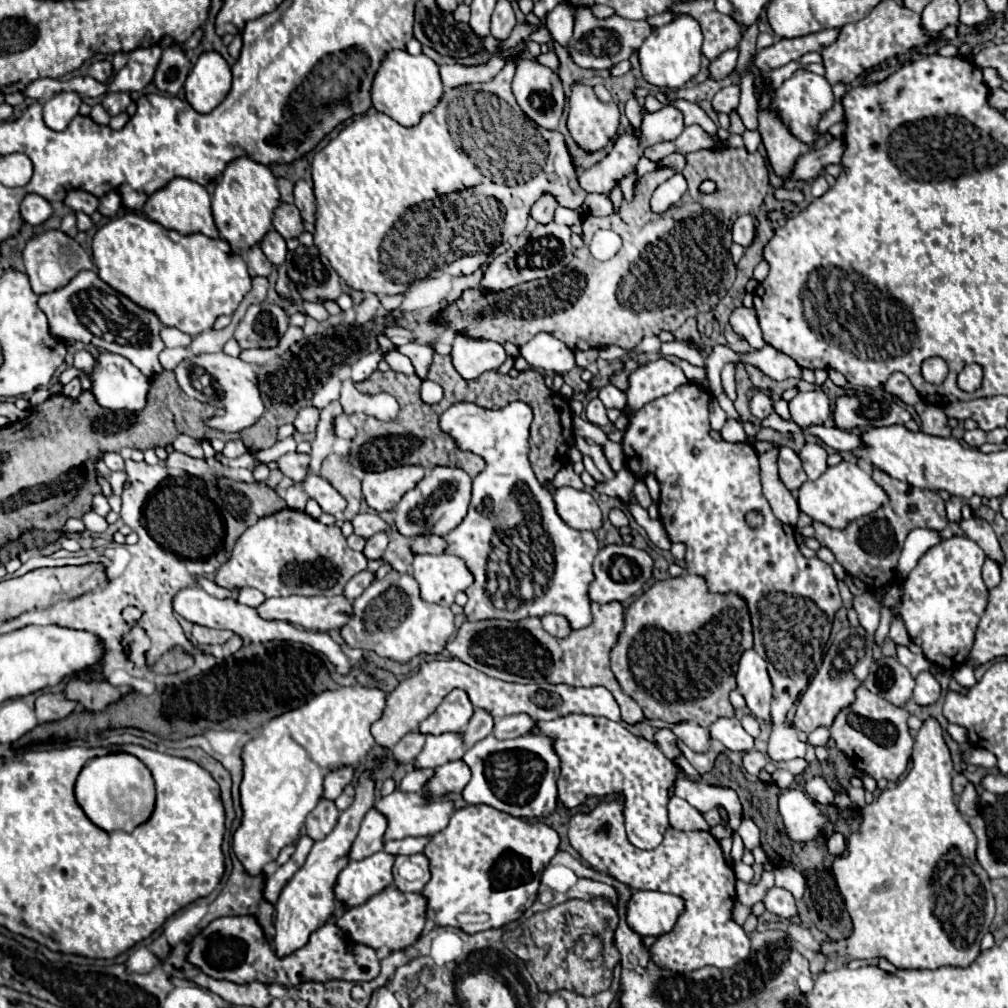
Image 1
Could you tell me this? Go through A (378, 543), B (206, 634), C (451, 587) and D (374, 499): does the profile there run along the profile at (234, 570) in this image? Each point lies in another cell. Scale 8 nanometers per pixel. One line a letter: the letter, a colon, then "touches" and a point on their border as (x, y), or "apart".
A: touches (365, 556)
B: apart
C: apart
D: apart

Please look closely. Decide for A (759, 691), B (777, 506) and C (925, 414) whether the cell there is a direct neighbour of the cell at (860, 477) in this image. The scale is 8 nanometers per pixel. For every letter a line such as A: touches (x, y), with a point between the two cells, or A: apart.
A: apart
B: touches (798, 505)
C: apart

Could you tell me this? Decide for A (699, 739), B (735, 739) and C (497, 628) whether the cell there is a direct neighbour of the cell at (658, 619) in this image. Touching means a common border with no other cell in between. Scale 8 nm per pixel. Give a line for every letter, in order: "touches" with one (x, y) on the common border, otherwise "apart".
A: touches (690, 721)
B: touches (720, 717)
C: touches (615, 676)

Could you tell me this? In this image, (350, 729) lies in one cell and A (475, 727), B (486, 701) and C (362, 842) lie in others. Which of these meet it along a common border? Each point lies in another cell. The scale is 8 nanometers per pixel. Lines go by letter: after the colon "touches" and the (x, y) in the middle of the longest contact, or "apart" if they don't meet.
A: apart
B: touches (377, 720)
C: apart

